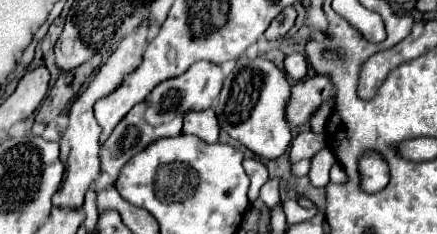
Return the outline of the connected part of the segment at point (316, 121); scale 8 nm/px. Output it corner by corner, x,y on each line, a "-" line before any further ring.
327,100
327,102
323,102
323,104
313,112
313,116
311,116
311,120
309,120
309,126
311,126
313,132
317,132
317,134
323,134
323,132
325,132
325,124
327,124
327,120
329,120
331,106
333,106
331,100

